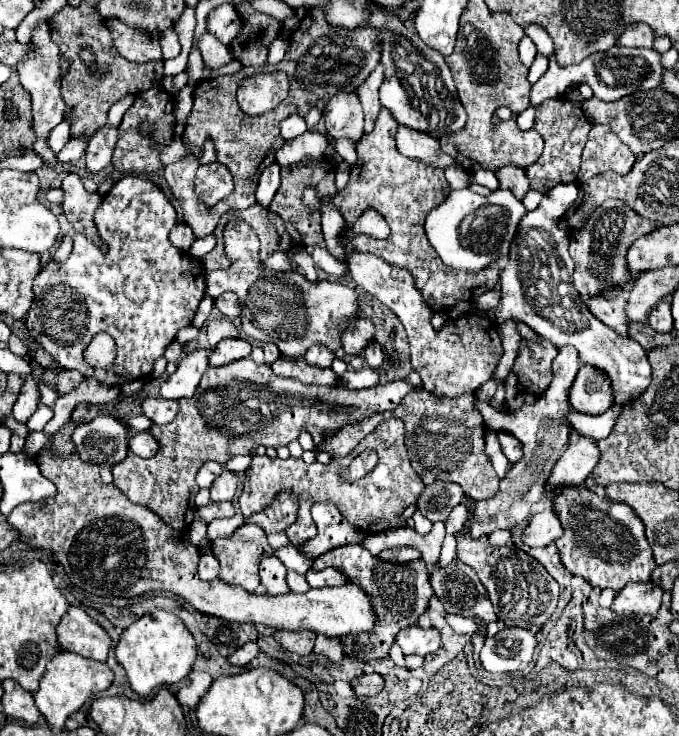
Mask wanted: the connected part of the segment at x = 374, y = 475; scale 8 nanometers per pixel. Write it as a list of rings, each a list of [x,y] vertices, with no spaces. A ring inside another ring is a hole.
[[[388,419],[380,423],[364,441],[358,443],[358,447],[348,453],[346,457],[332,457],[328,465],[320,463],[304,463],[302,459],[270,459],[266,455],[254,455],[250,467],[246,469],[246,481],[242,495],[238,499],[242,515],[250,517],[252,513],[262,511],[272,503],[276,493],[280,491],[294,491],[300,501],[300,511],[296,523],[286,531],[288,539],[294,547],[302,547],[302,543],[310,541],[314,537],[314,523],[310,517],[310,507],[316,501],[330,501],[338,507],[338,511],[350,521],[356,523],[356,527],[362,527],[364,533],[378,533],[386,529],[398,529],[406,525],[406,517],[410,517],[416,509],[416,499],[420,491],[424,489],[422,479],[416,475],[416,471],[410,465],[406,447],[404,447],[404,423],[400,419]],[[374,449],[378,453],[378,465],[366,473],[362,479],[346,481],[342,479],[342,467],[348,467],[362,451]]]

